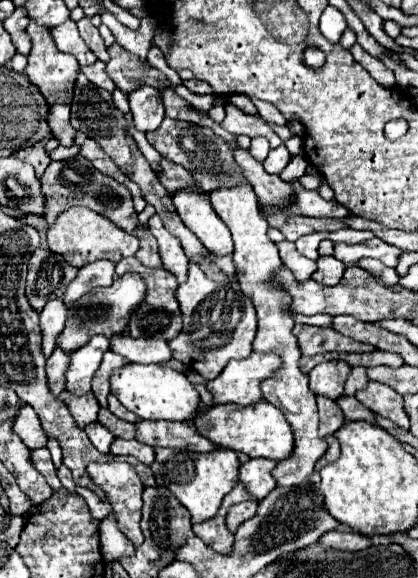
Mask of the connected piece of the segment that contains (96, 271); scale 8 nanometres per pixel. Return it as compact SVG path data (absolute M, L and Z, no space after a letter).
M96 260L86 264L84 268L80 268L78 276L70 282L70 286L66 288L64 294L64 302L72 304L76 302L80 296L84 296L86 292L90 292L96 286L108 286L114 280L114 262L110 260Z

